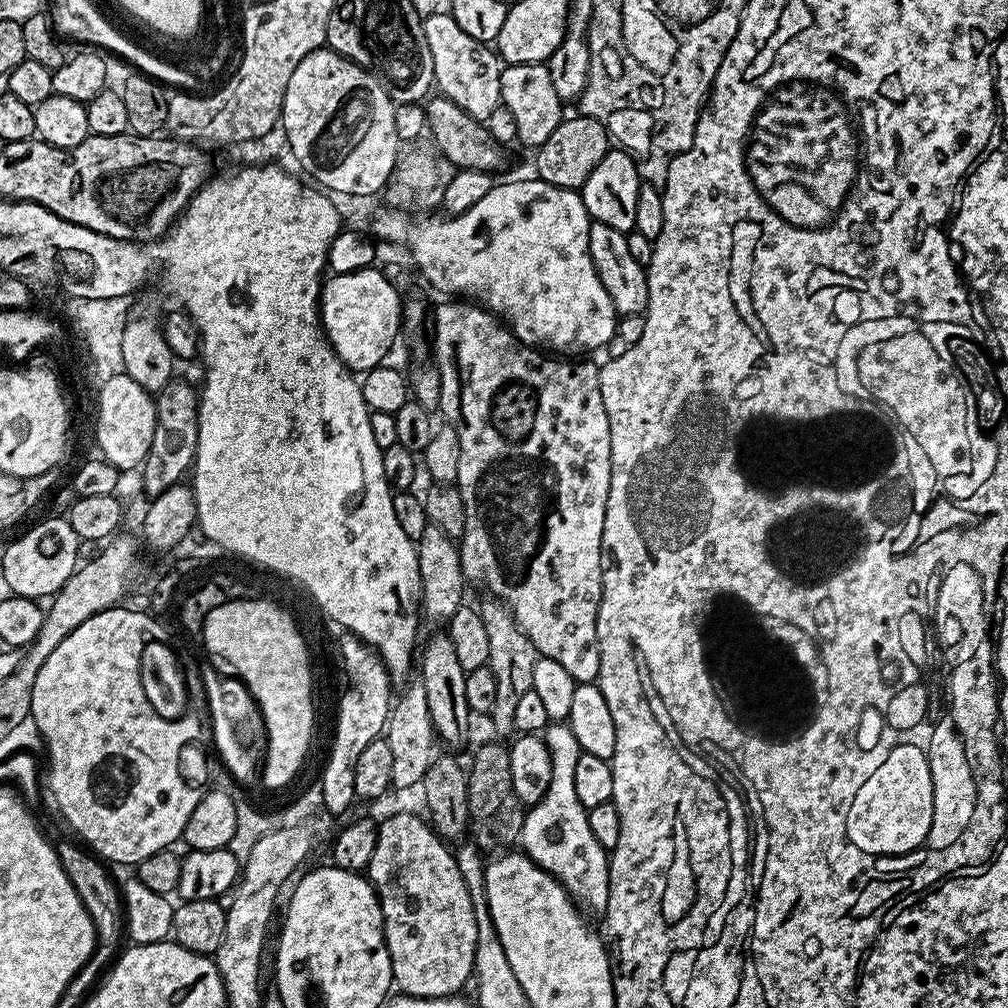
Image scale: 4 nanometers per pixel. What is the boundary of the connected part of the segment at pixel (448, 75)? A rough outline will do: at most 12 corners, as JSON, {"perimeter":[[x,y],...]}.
{"perimeter":[[451,13],[423,33],[439,95],[475,120],[501,107],[502,61]]}

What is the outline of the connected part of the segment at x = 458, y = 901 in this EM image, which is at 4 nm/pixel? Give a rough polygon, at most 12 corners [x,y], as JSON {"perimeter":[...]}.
{"perimeter":[[379,821],[366,875],[395,987],[452,998],[478,928],[453,849]]}

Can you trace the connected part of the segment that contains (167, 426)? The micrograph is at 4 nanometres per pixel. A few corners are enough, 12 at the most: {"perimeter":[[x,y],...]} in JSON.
{"perimeter":[[173,378],[155,393],[142,465],[149,497],[189,475],[200,397]]}

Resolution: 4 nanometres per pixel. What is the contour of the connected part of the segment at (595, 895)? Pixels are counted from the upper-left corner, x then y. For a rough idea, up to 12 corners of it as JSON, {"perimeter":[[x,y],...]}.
{"perimeter":[[552,722],[550,786],[519,847],[577,905],[607,913],[610,856],[578,802],[581,754]]}

